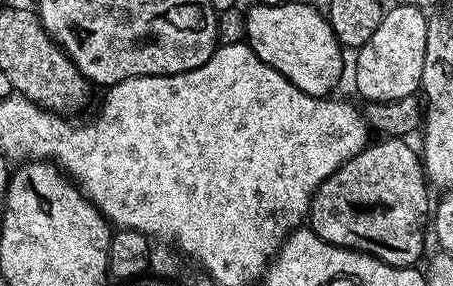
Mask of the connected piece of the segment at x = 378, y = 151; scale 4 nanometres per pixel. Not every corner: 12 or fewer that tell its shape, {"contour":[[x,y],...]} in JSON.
{"contour":[[406,138],[367,145],[320,183],[308,226],[410,268],[428,179]]}

